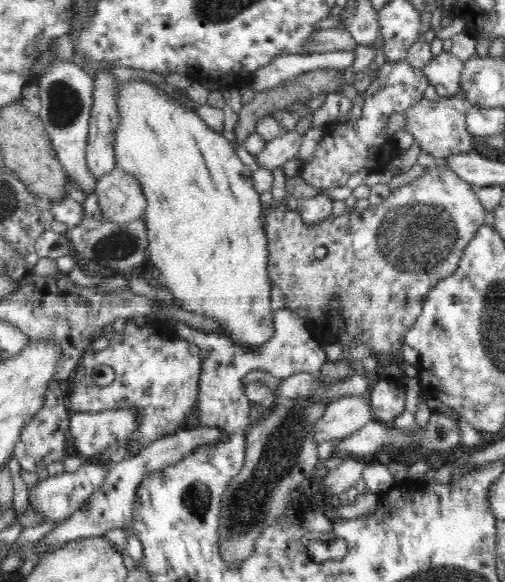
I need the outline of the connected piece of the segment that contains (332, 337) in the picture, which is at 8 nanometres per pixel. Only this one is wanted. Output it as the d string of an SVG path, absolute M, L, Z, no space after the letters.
M432 165L428 167L422 175L410 181L406 185L392 190L384 201L374 207L363 209L363 211L356 212L354 208L347 209L341 217L335 217L332 213L325 221L318 224L306 224L302 220L300 213L291 211L286 203L275 203L273 201L270 205L270 211L264 213L265 234L268 238L268 275L273 285L278 286L282 290L285 297L286 307L290 310L305 309L307 316L303 316L307 328L310 333L322 344L340 343L342 347L350 349L349 345L354 338L360 338L364 344L368 345L370 352L377 355L381 353L388 353L394 355L401 351L404 344L406 332L415 324L420 312L422 311L423 297L429 292L429 289L436 285L440 280L446 276L451 276L460 261L466 245L470 243L478 228L484 225L487 211L480 203L478 196L476 196L473 185L466 183L457 173L454 173L446 166Z

